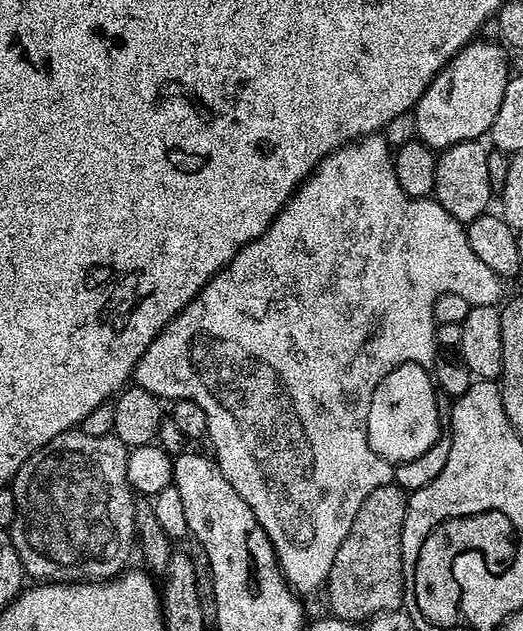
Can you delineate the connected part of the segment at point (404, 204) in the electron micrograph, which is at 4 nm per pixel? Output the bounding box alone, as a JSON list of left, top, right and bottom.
[132,133,504,596]

